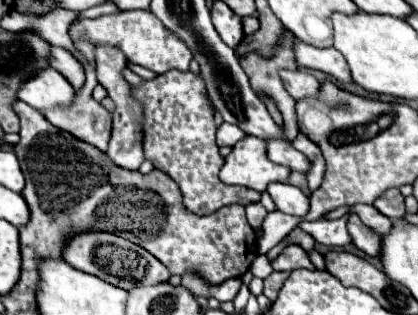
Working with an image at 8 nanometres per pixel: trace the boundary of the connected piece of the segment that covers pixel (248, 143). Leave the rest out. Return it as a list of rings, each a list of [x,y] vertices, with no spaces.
[[[246,136],[226,156],[220,180],[224,184],[238,184],[264,192],[270,182],[288,182],[288,174],[290,170],[286,166],[268,160],[264,140]]]

